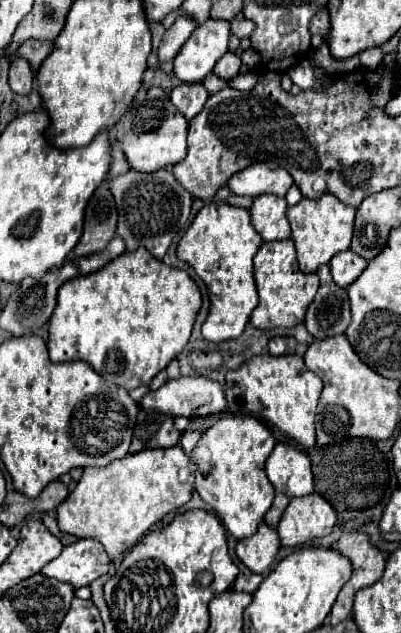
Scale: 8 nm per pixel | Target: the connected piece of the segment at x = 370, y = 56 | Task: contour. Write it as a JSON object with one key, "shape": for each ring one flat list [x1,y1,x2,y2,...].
{"shape":[[368,48,368,50,364,50,360,54,360,62,362,62,364,68,370,68,370,70,378,68,382,64,382,50,380,48]]}

